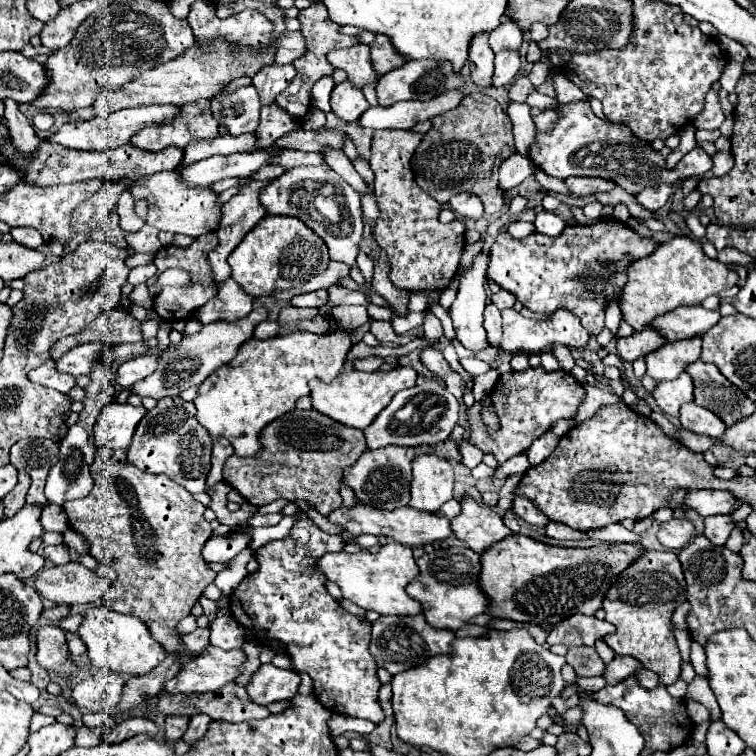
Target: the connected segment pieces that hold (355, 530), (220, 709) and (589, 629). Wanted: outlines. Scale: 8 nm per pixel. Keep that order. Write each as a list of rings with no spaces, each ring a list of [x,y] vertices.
[[[357,503],[353,509],[339,507],[339,509],[331,511],[329,521],[343,525],[355,537],[359,537],[363,533],[387,535],[389,539],[403,543],[403,545],[409,545],[409,547],[443,541],[451,535],[451,527],[449,527],[449,521],[445,517],[439,517],[439,515],[433,515],[433,513],[427,513],[427,511],[419,511],[419,509],[411,509],[411,507],[401,507],[401,509],[395,509],[395,511],[381,511],[381,509],[367,509],[365,505]]]
[[[227,683],[223,689],[219,689],[217,693],[179,693],[179,695],[167,695],[167,693],[159,693],[159,703],[157,703],[159,711],[163,711],[165,715],[171,713],[181,713],[181,715],[195,715],[195,713],[205,713],[211,719],[223,719],[223,721],[231,721],[231,723],[243,723],[243,721],[251,721],[251,719],[265,719],[269,715],[269,709],[263,705],[253,703],[247,697],[247,689],[239,687],[235,683]]]
[[[575,613],[553,627],[553,631],[547,637],[547,643],[561,643],[565,647],[593,645],[597,639],[613,631],[615,631],[615,625],[607,621],[599,621],[593,615]]]

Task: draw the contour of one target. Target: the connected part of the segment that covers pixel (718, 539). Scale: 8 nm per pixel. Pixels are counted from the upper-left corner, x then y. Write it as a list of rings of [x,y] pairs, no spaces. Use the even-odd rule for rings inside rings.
[[[713,515],[705,519],[705,535],[709,537],[709,541],[713,541],[713,545],[723,545],[733,527],[735,525],[731,515]]]

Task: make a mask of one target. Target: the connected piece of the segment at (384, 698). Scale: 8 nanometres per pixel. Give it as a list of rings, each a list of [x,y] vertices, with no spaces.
[[[387,683],[387,685],[382,685],[381,691],[379,691],[379,703],[381,703],[381,707],[383,707],[385,715],[389,715],[389,717],[393,717],[391,698],[392,698],[391,684]]]

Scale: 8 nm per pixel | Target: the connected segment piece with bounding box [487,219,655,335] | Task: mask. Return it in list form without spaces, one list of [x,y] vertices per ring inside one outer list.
[[[603,219],[591,227],[575,225],[565,227],[559,237],[547,237],[543,233],[531,233],[523,239],[515,239],[509,233],[499,233],[491,247],[491,263],[487,267],[487,279],[495,281],[501,289],[511,291],[523,307],[533,313],[543,313],[545,317],[553,315],[557,309],[567,309],[581,319],[581,325],[591,333],[599,335],[605,327],[605,307],[615,295],[621,295],[621,289],[627,281],[627,265],[631,261],[649,255],[655,247],[653,239],[643,239],[633,233],[623,223],[615,219]]]

